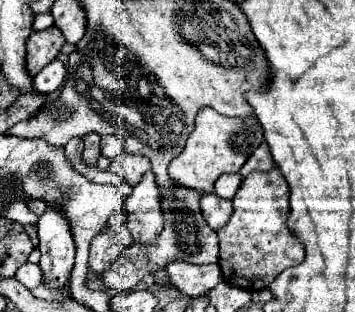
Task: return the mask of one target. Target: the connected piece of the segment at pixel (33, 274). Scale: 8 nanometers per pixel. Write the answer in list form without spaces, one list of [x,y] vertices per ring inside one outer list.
[[[26,262],[26,264],[22,264],[22,266],[16,270],[16,278],[18,278],[28,290],[32,290],[32,288],[36,288],[36,286],[42,284],[42,270],[40,270],[38,264]]]

